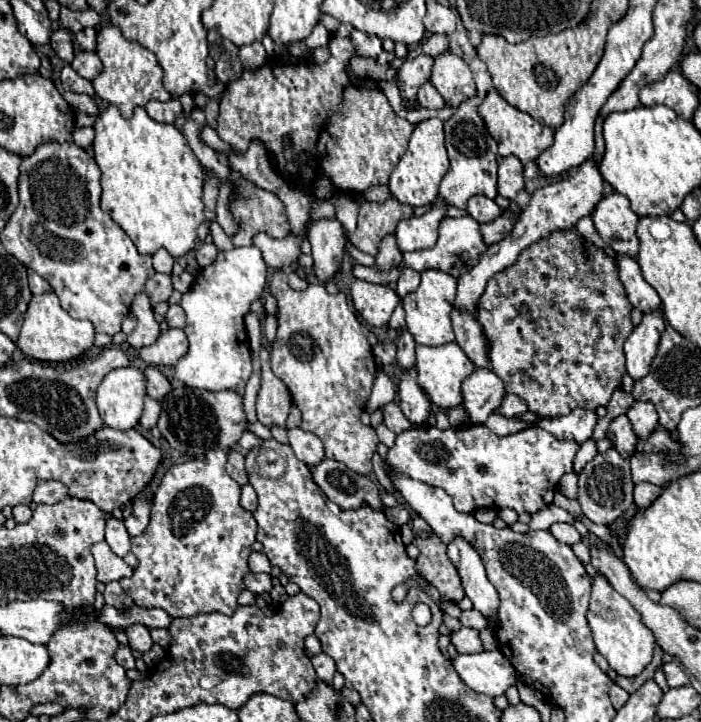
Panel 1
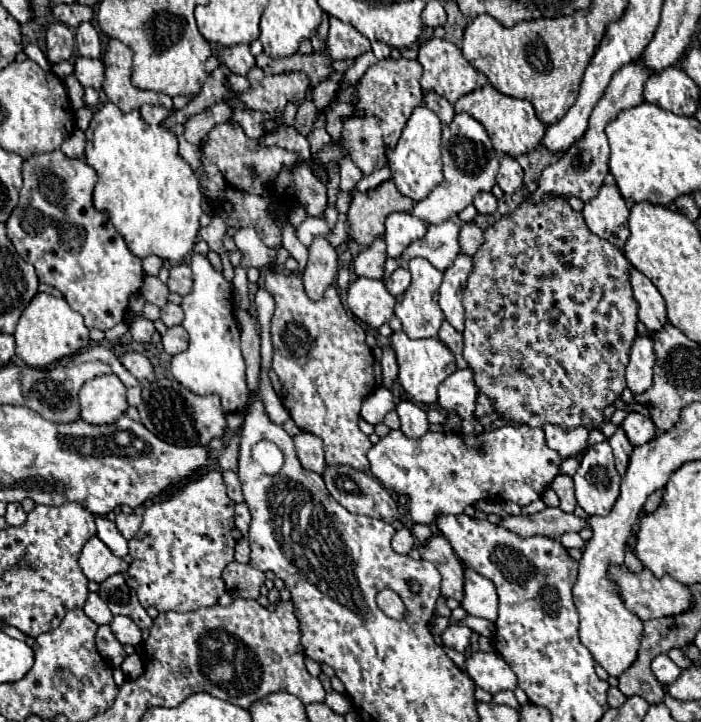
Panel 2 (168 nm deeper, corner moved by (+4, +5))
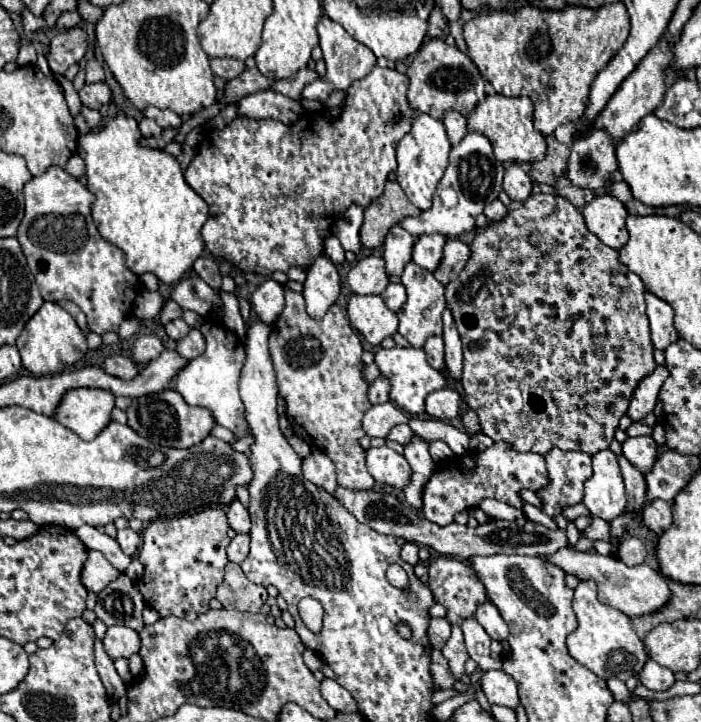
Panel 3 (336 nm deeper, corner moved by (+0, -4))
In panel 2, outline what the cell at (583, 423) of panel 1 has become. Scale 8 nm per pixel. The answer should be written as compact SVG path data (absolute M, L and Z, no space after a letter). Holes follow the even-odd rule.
M543 426L545 430L545 440L547 446L557 450L563 458L569 458L577 452L583 452L587 448L587 436L589 430L583 430L583 426L579 426L579 430L559 430L559 426Z

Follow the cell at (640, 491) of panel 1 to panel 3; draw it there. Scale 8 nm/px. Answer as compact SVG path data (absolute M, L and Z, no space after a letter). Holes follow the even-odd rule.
M655 499L651 501L645 509L643 509L643 523L655 531L657 535L661 535L667 527L671 527L673 523L673 509L671 503L663 501L663 499Z

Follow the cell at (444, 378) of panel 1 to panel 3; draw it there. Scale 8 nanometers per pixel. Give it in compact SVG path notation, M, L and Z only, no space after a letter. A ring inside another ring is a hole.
M393 347L393 349L379 349L375 353L375 365L381 371L381 377L389 379L391 383L391 391L389 391L389 399L401 407L405 413L409 415L423 415L423 407L425 407L425 397L437 389L443 389L447 385L447 379L441 371L433 369L427 359L425 359L425 351L423 349L401 349L401 347Z

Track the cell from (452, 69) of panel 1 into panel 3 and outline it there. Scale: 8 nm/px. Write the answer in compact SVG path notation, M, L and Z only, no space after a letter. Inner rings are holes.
M443 39L425 41L415 59L409 63L405 75L409 79L409 105L419 113L431 115L433 119L443 119L447 111L457 111L467 117L485 99L485 79L475 63L457 47L447 45Z

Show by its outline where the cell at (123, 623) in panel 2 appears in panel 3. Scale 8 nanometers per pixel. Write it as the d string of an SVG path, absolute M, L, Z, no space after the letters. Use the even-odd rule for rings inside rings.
M115 625L109 627L105 637L103 637L103 647L105 653L115 661L119 657L131 657L133 653L139 651L139 635L137 631L125 627L125 625Z

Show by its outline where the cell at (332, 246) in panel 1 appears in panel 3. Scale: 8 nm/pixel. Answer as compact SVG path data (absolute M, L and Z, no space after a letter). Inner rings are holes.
M327 255L315 259L315 263L307 269L307 279L303 283L303 297L307 305L307 313L313 319L321 319L325 311L337 301L341 279L337 267Z

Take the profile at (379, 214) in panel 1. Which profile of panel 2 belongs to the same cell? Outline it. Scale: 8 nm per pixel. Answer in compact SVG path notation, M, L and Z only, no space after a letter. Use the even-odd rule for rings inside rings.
M391 180L383 182L381 186L355 192L347 218L349 218L349 236L363 246L369 246L375 238L383 236L385 232L385 218L391 212L411 212L413 200L399 194Z

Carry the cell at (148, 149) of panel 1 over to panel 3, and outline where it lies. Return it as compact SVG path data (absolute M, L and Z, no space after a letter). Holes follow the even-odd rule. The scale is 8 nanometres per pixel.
M125 115L111 119L101 131L91 131L79 137L77 155L83 157L87 165L87 189L95 195L91 205L93 221L101 237L127 255L127 269L135 275L153 273L161 283L175 285L193 267L195 259L201 257L205 243L201 237L201 227L209 217L207 203L185 183L183 171L173 155L161 149L149 149L139 145L141 133L137 121Z

